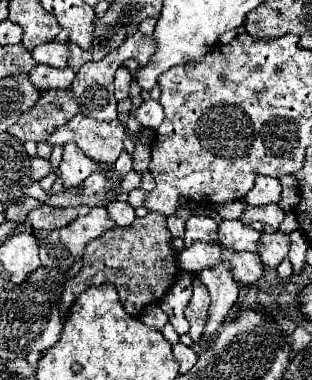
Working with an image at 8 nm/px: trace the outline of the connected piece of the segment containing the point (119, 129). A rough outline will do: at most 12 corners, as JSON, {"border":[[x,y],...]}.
{"border":[[75,115],[47,145],[75,143],[87,157],[111,165],[121,155],[123,123]]}

